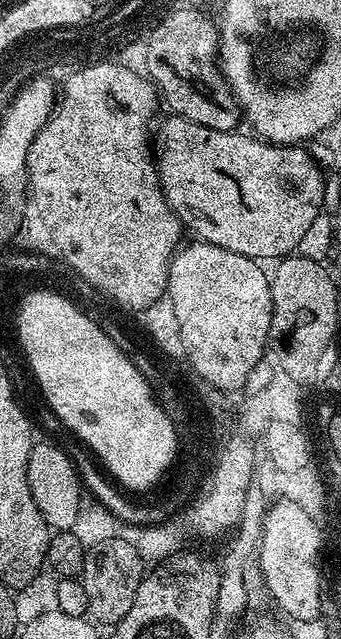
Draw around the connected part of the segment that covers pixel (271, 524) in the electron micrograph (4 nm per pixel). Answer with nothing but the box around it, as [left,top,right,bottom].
[257,499,325,623]

